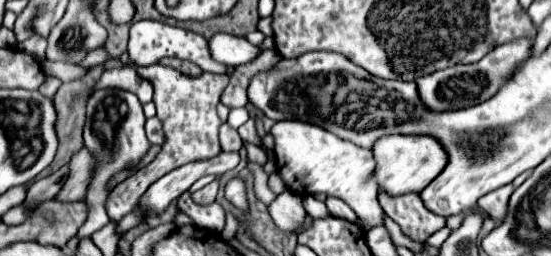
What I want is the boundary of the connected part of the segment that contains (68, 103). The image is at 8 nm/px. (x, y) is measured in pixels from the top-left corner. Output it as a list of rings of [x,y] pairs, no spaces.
[[[97,65],[97,67],[91,67],[89,69],[89,73],[87,75],[83,75],[81,79],[77,79],[77,81],[71,81],[71,83],[67,83],[67,87],[65,87],[65,83],[59,87],[59,91],[57,91],[57,95],[53,97],[53,105],[55,105],[55,111],[57,111],[57,123],[55,123],[55,131],[57,131],[57,139],[59,139],[59,149],[57,149],[57,155],[55,155],[55,159],[53,159],[53,163],[43,171],[43,173],[39,173],[35,179],[31,179],[25,187],[31,187],[35,181],[39,181],[39,179],[45,179],[45,177],[49,177],[51,173],[55,173],[57,169],[61,169],[63,165],[67,165],[69,161],[71,161],[71,157],[79,151],[79,149],[83,149],[83,125],[85,125],[85,105],[87,105],[87,99],[89,99],[89,95],[95,91],[95,85],[97,85],[97,81],[99,81],[99,75],[103,73],[103,67],[101,65]]]

